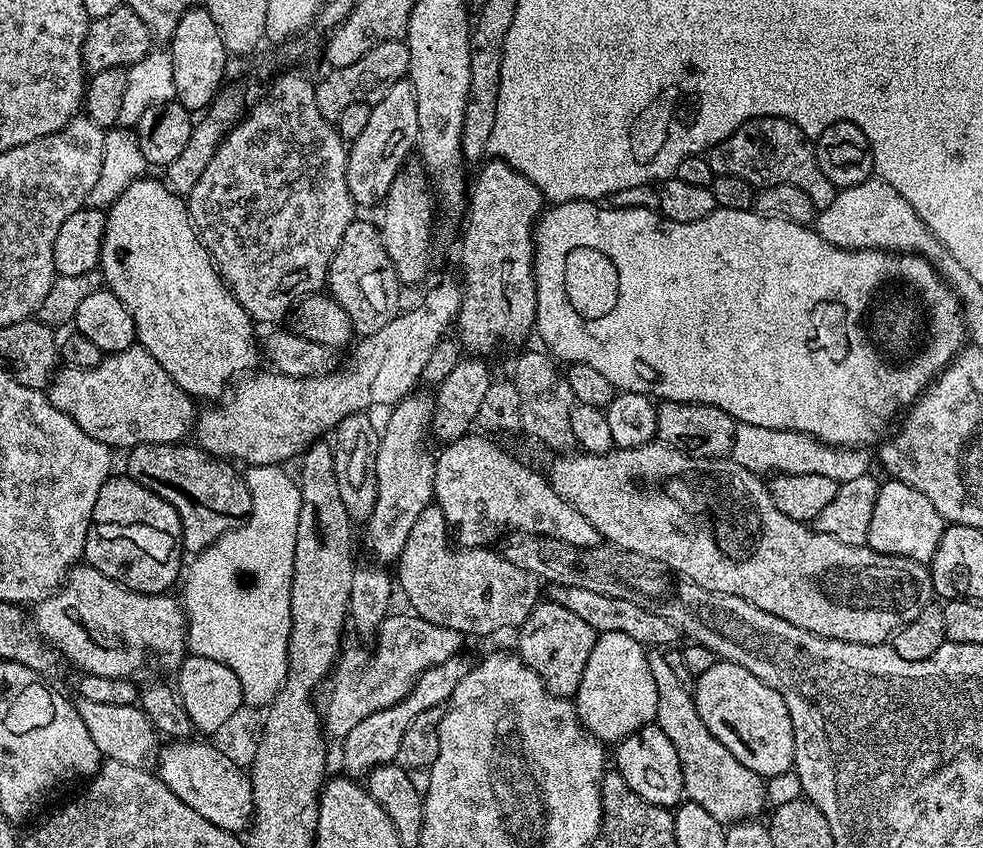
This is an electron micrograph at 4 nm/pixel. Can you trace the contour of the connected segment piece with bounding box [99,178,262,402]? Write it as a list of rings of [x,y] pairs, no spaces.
[[[136,179],[132,184],[126,186],[120,196],[113,201],[111,207],[107,209],[106,215],[108,221],[106,222],[106,234],[102,242],[102,254],[100,255],[99,266],[99,270],[103,276],[103,283],[106,285],[107,291],[112,292],[118,298],[118,302],[122,302],[122,306],[126,306],[126,310],[130,310],[130,318],[134,318],[139,347],[145,348],[154,358],[154,362],[158,362],[158,366],[162,366],[162,370],[166,370],[166,374],[170,374],[172,381],[181,390],[187,392],[189,396],[195,398],[197,401],[208,400],[204,402],[216,402],[225,395],[224,387],[228,383],[229,387],[237,377],[241,374],[251,373],[259,365],[256,363],[261,363],[262,352],[258,347],[258,336],[256,340],[256,332],[252,329],[254,321],[248,315],[247,310],[240,305],[238,298],[234,298],[234,294],[230,291],[227,284],[225,284],[224,279],[220,277],[220,272],[216,269],[216,263],[213,262],[211,254],[200,240],[200,235],[193,228],[192,221],[188,219],[187,203],[181,197],[177,196],[176,193],[170,191],[163,179],[146,179]]]

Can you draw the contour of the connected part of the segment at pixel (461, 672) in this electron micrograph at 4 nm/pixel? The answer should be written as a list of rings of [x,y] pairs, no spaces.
[[[458,655],[452,660],[447,660],[445,664],[439,664],[423,672],[416,685],[410,690],[410,694],[406,694],[406,698],[402,698],[402,702],[398,702],[386,710],[378,710],[378,714],[370,714],[370,718],[362,718],[362,722],[358,722],[358,726],[354,726],[354,730],[350,730],[350,734],[346,734],[342,738],[345,768],[343,771],[349,777],[360,778],[380,764],[393,763],[399,757],[402,734],[406,734],[406,726],[410,726],[410,722],[414,722],[414,718],[418,714],[422,714],[422,710],[439,708],[447,705],[448,701],[452,699],[454,686],[458,686],[458,682],[462,682],[462,678],[466,678],[470,667],[470,660],[467,660],[466,656]]]

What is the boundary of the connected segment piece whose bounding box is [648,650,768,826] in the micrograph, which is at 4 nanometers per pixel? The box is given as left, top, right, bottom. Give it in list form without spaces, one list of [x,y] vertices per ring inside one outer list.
[[[649,651],[648,665],[654,674],[654,686],[658,686],[658,710],[654,724],[655,727],[662,730],[662,734],[666,734],[666,738],[670,738],[670,742],[674,742],[674,750],[678,750],[678,762],[682,766],[685,797],[691,803],[702,806],[702,810],[709,812],[713,818],[718,818],[718,822],[725,826],[739,824],[742,820],[756,820],[759,817],[759,812],[766,808],[768,799],[765,777],[754,774],[754,770],[742,766],[742,762],[738,762],[738,758],[734,758],[734,754],[730,754],[730,750],[726,750],[726,746],[722,746],[722,742],[718,742],[718,738],[714,738],[710,734],[710,730],[706,730],[702,718],[698,718],[696,713],[693,693],[682,690],[676,675],[669,667],[669,663],[666,662],[663,651]]]

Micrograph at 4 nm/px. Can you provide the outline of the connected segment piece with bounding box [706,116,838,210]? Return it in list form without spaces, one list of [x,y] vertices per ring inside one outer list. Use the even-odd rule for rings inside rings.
[[[781,116],[746,121],[734,130],[734,134],[708,149],[706,155],[710,170],[714,170],[716,177],[742,178],[757,190],[779,184],[798,186],[798,190],[806,190],[806,194],[810,194],[810,202],[814,202],[817,210],[830,206],[838,191],[818,164],[815,143],[798,125],[783,120]]]

